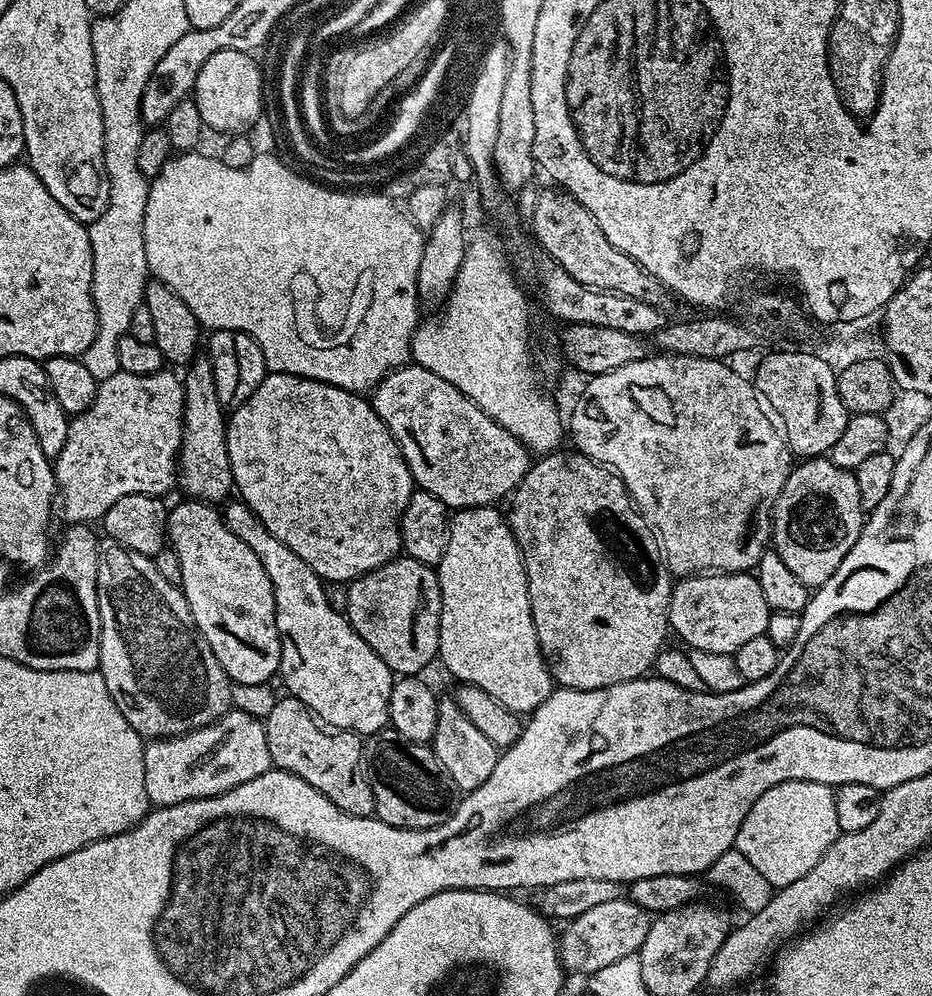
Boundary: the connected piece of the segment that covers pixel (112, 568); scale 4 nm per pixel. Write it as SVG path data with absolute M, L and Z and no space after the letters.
M101 539L96 550L96 593L100 615L98 671L106 682L106 690L110 690L110 698L122 710L122 718L130 722L141 738L181 736L213 724L229 711L233 685L218 658L214 658L214 650L210 650L206 638L196 629L183 591L158 574L153 557Z

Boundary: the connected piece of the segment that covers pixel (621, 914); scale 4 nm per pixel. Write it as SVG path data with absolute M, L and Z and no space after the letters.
M617 898L614 902L602 902L602 906L594 906L590 910L586 910L586 914L578 914L578 918L567 921L568 928L558 936L560 945L560 963L569 973L581 972L584 978L591 977L598 970L602 970L604 966L613 965L620 958L627 956L635 956L640 951L642 942L646 942L646 934L650 930L653 917L638 906L633 900L627 898Z

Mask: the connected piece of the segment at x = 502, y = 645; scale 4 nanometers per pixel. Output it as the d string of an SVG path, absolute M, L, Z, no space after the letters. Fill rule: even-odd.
M496 506L487 508L462 508L459 509L449 519L448 522L448 541L446 542L446 550L442 554L438 565L438 575L440 577L440 601L442 602L442 610L440 611L440 650L438 653L439 663L444 663L444 668L450 675L460 684L473 684L478 686L478 690L486 690L486 694L490 694L490 698L494 698L502 707L510 709L517 714L531 714L538 706L542 706L542 702L546 702L546 698L554 690L554 681L548 667L544 661L544 655L540 653L540 643L536 637L534 630L534 618L530 610L530 598L528 597L528 575L524 569L524 556L520 552L518 542L514 538L511 528L503 511Z

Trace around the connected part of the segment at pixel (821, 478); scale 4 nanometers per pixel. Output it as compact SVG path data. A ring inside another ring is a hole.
M831 458L801 459L788 473L778 498L770 506L770 512L772 512L771 547L778 554L778 558L786 562L786 567L792 571L794 578L798 578L798 582L802 582L810 590L820 588L834 574L834 570L842 566L842 558L846 558L850 546L858 542L866 519L864 507L858 498L855 471L842 466L834 466Z

